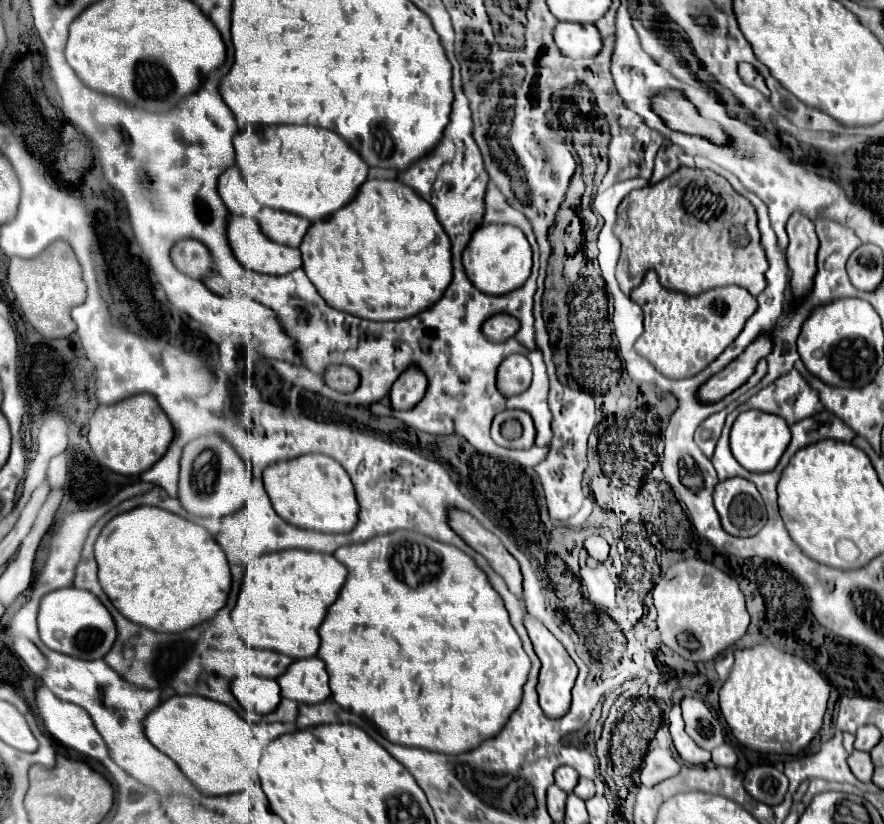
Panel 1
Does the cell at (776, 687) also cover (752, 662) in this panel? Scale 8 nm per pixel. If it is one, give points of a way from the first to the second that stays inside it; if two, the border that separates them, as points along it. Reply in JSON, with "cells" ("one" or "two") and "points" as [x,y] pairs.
{"cells":"one","points":[[765,685]]}

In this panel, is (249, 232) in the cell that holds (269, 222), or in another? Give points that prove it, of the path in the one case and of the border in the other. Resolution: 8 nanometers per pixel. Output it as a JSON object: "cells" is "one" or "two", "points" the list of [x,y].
{"cells":"two","points":[[255,217],[255,219],[258,221],[260,230],[270,240],[273,240],[278,244],[291,246],[292,248],[299,248]]}

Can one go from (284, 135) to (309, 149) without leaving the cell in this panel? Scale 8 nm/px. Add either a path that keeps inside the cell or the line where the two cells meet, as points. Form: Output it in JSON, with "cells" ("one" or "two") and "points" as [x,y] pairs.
{"cells":"one","points":[[295,139]]}

